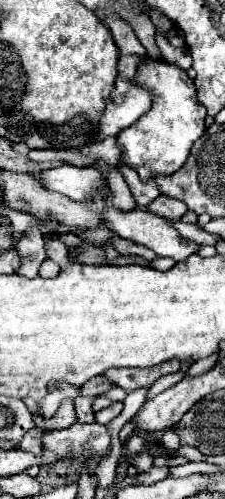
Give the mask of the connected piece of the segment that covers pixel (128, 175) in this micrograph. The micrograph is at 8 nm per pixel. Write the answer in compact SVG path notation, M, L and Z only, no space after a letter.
M121 167L121 173L123 173L123 177L131 189L131 195L139 207L147 207L155 197L161 195L161 191L157 189L155 183L143 183L139 179L139 175L135 175L135 171L131 171L131 167Z

